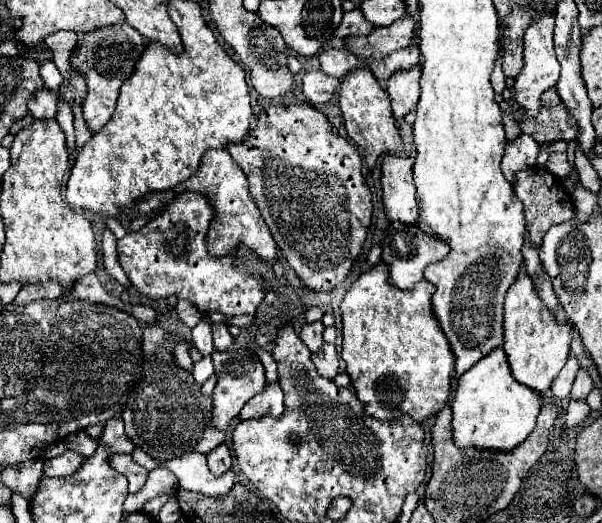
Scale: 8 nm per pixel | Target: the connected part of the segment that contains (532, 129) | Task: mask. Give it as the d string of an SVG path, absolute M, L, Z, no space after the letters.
M555 87L541 95L541 111L537 113L537 119L527 119L525 111L521 109L519 115L521 131L531 135L537 143L549 143L555 139L577 139L577 123L573 123L573 115L565 111L565 105L561 103L561 97L557 95Z

